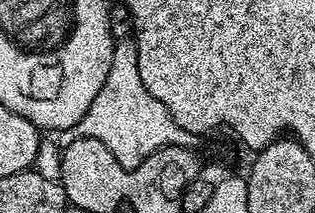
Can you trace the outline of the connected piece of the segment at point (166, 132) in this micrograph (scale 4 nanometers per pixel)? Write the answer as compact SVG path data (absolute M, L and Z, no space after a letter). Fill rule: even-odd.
M133 38L119 39L115 42L112 53L112 65L108 69L108 77L96 93L92 105L88 105L88 113L84 113L78 122L77 134L84 138L96 138L112 151L116 160L125 170L135 170L145 158L151 157L164 146L182 146L193 148L196 136L180 129L176 121L172 121L172 113L144 89L144 81L140 81L138 68L138 44Z

